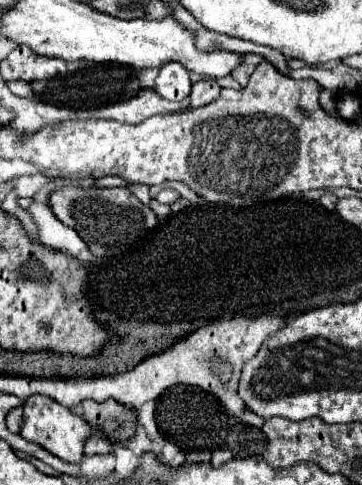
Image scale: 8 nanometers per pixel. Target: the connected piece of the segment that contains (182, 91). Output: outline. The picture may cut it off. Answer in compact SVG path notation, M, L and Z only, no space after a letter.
M171 62L165 68L159 70L159 76L155 78L153 90L163 96L165 100L185 100L191 94L191 82L189 82L189 72L177 64Z

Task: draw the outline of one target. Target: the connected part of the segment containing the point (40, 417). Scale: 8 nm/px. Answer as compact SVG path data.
M31 396L23 406L23 416L25 416L25 422L23 422L23 428L21 428L21 436L29 442L39 444L47 452L51 452L57 458L61 458L65 462L71 462L71 464L81 462L85 442L97 432L77 412L73 412L73 410L57 404L55 400L45 398L45 396Z

